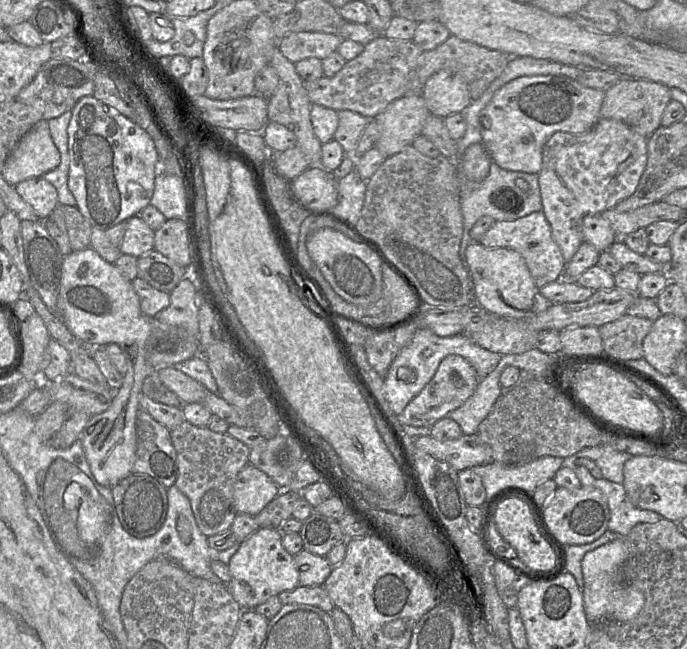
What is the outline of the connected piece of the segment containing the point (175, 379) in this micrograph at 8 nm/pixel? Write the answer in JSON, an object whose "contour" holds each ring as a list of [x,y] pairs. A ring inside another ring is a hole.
{"contour":[[[174,367],[158,368],[157,375],[160,381],[184,404],[202,403],[207,393],[210,392],[201,383]]]}

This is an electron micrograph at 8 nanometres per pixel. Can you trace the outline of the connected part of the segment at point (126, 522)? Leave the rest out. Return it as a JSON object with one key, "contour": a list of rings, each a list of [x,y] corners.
{"contour":[[[130,474],[111,489],[115,509],[123,528],[136,538],[155,534],[163,525],[168,509],[167,489],[146,474]]]}

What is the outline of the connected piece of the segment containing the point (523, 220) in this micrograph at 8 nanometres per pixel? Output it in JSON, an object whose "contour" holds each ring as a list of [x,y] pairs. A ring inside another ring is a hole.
{"contour":[[[542,211],[533,212],[514,221],[496,221],[479,242],[490,248],[508,248],[517,251],[525,260],[538,288],[562,279],[566,263],[560,247],[554,241],[551,228]]]}

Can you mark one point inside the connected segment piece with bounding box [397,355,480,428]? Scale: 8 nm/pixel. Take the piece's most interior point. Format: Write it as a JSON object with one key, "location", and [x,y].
{"location":[455,380]}

